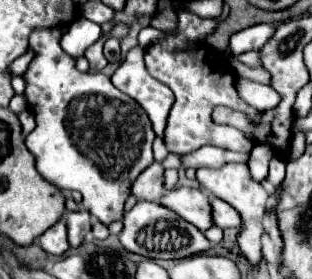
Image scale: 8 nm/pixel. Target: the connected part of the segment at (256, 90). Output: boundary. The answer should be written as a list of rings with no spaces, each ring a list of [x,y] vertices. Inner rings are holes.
[[[237,76],[237,92],[245,102],[249,102],[249,106],[253,106],[259,112],[271,110],[279,104],[279,94],[269,84],[245,80],[241,76]]]

